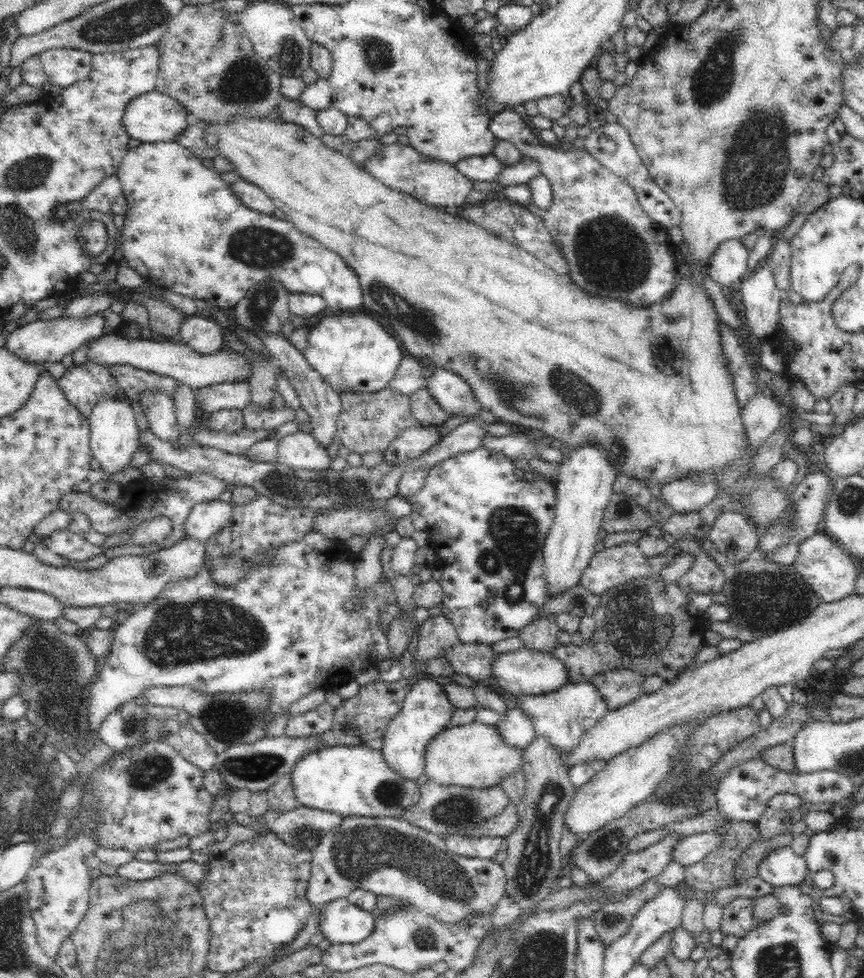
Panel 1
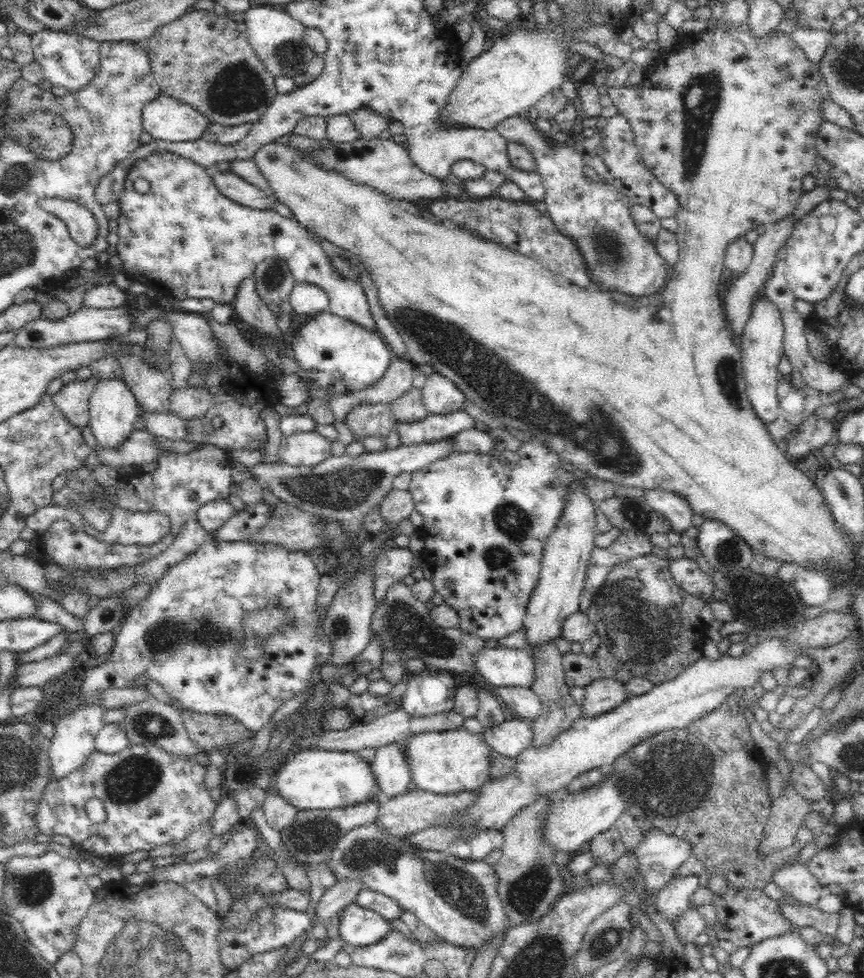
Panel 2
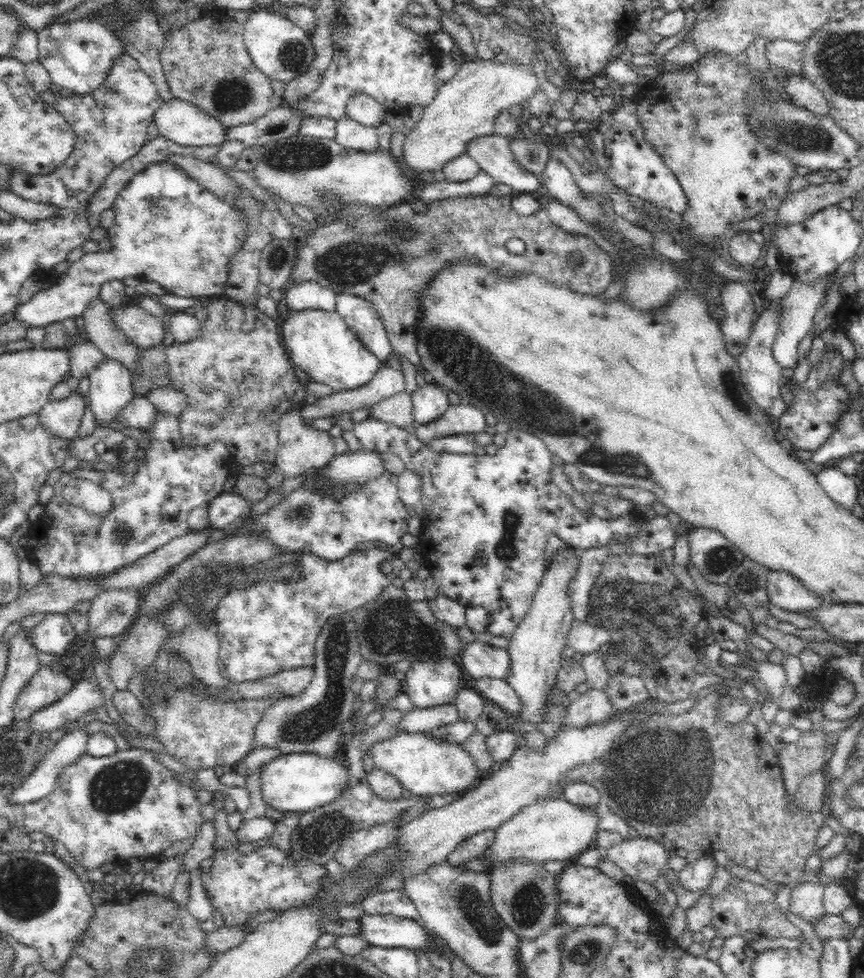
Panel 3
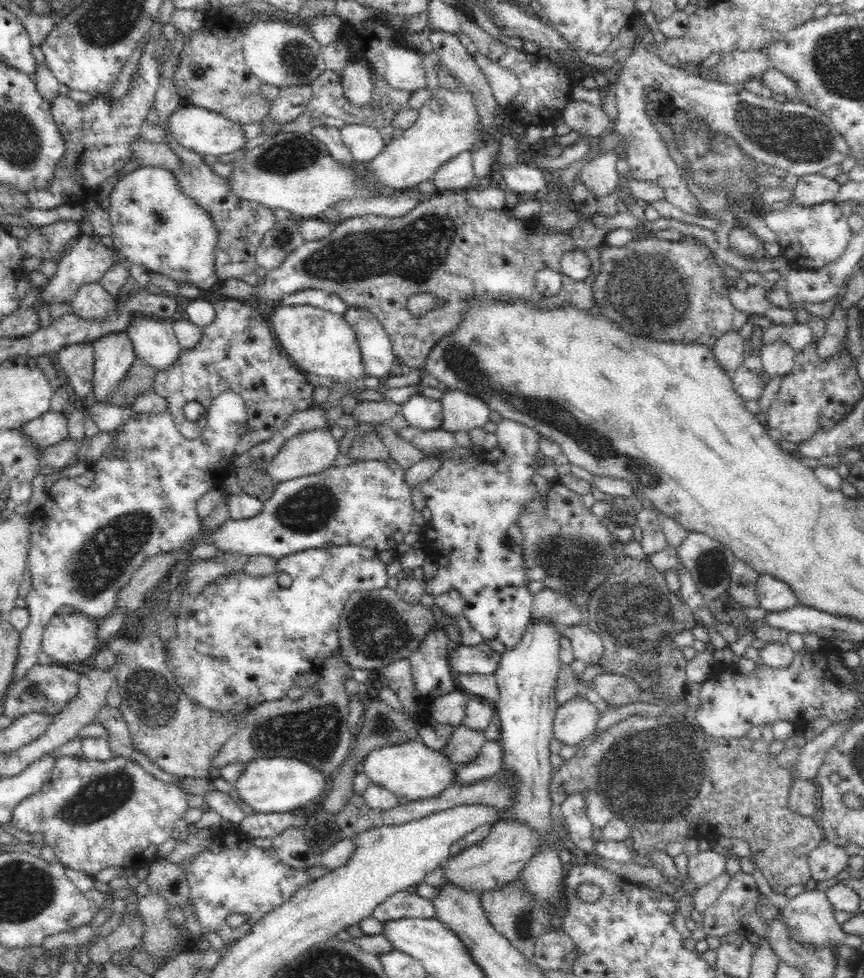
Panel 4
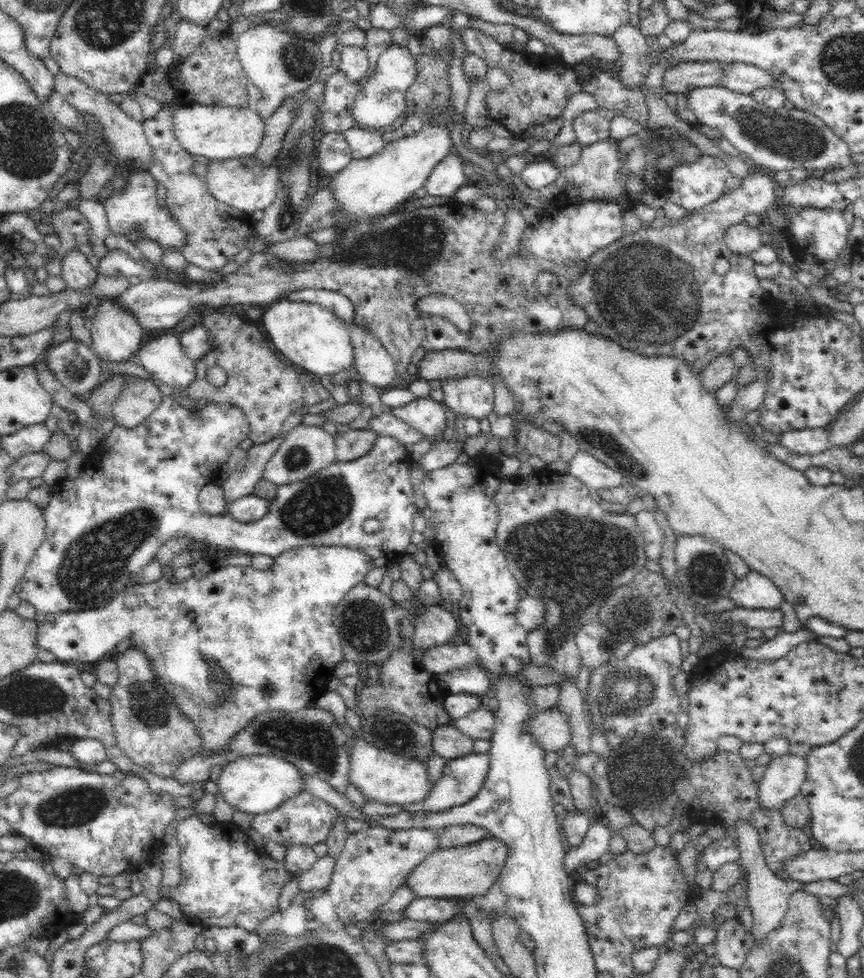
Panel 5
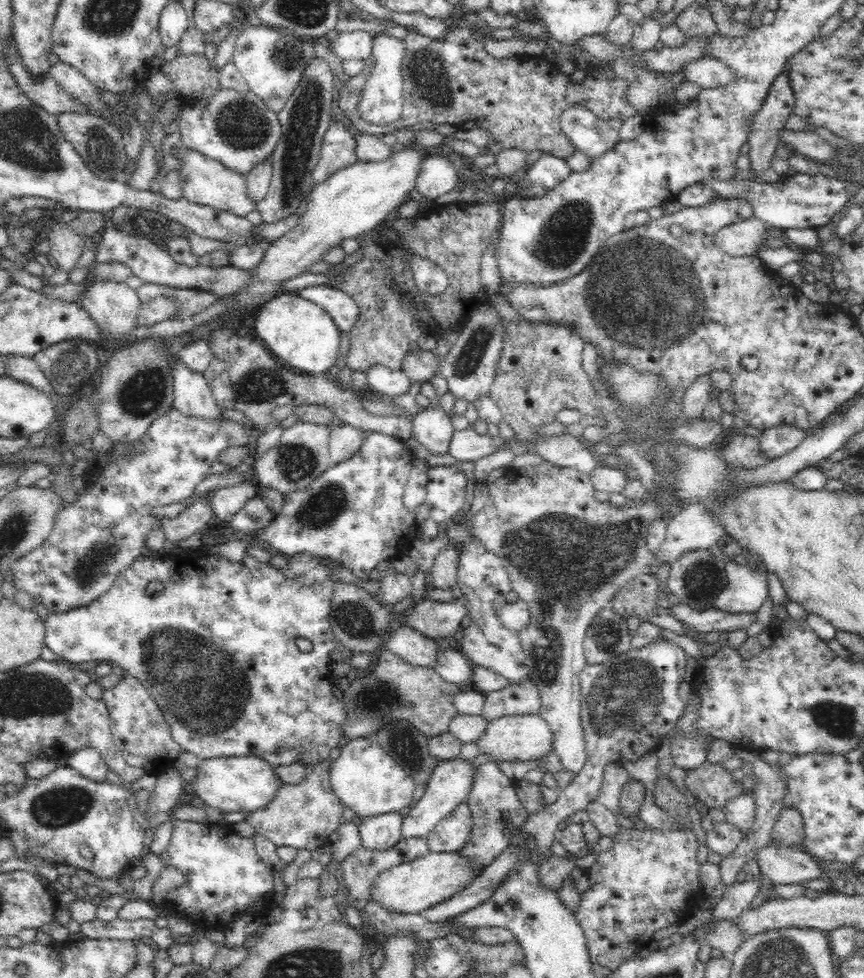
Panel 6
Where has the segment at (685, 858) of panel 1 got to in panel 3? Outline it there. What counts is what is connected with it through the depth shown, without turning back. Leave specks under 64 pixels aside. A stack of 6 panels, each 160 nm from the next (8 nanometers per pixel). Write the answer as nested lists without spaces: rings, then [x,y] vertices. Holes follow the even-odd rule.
[[[637,835],[612,846],[607,856],[614,866],[620,866],[626,872],[629,881],[641,880],[652,886],[670,868],[668,860],[672,857],[662,843]]]

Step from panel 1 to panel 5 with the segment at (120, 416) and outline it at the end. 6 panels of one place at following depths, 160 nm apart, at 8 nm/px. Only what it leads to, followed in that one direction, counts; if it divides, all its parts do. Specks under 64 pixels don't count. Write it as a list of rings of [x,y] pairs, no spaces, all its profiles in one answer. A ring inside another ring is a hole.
[[[102,298],[93,313],[90,347],[99,361],[120,364],[136,359],[143,328],[130,311],[119,308],[114,300]]]

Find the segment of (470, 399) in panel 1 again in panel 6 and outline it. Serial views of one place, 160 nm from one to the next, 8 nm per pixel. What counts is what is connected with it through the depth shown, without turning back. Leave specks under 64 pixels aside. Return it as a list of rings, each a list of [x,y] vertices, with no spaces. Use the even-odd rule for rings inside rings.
[[[433,401],[412,415],[413,437],[432,454],[446,454],[450,438],[455,431],[451,416]]]

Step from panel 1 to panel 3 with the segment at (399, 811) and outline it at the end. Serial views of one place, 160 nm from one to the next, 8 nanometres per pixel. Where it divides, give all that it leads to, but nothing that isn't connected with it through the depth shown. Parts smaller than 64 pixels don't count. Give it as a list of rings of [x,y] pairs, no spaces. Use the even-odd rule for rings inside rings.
[[[291,753],[274,758],[264,765],[262,796],[272,813],[308,812],[334,802],[350,786],[350,767],[340,756],[322,757],[320,754]]]

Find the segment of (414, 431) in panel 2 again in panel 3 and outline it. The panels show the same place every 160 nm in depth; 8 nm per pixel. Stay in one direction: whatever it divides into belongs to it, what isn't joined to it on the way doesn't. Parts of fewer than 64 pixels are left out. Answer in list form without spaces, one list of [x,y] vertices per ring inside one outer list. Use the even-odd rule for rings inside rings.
[[[462,401],[460,404],[450,405],[444,414],[428,424],[415,423],[414,435],[425,445],[434,439],[457,433],[478,433],[484,431],[487,425],[485,414],[476,406]]]

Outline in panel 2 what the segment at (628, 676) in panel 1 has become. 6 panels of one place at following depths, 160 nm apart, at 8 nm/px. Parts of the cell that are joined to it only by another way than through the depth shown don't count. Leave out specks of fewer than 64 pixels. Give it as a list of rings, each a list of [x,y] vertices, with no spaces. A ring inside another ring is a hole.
[[[598,678],[585,686],[584,716],[599,716],[621,706],[630,696],[625,682],[616,678]]]

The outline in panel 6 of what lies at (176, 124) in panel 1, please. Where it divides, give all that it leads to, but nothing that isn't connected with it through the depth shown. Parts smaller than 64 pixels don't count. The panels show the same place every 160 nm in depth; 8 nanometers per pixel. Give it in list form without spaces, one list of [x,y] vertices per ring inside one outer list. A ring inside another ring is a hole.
[[[220,89],[210,99],[196,101],[193,106],[182,106],[175,120],[182,146],[197,150],[244,175],[256,162],[266,158],[266,154],[272,154],[281,134],[277,113],[268,109],[261,98],[252,92],[239,93],[232,89]]]

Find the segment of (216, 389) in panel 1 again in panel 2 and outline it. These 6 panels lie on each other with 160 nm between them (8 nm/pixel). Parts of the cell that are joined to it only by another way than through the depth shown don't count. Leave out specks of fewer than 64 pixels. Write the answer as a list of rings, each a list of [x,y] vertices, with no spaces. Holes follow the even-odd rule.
[[[205,387],[173,389],[170,395],[170,413],[186,420],[204,416],[213,405],[214,397]]]

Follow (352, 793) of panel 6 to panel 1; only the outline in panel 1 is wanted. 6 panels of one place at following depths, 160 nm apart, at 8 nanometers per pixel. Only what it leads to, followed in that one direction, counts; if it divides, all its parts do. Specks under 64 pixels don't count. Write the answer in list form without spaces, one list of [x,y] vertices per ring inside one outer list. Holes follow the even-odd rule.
[[[472,722],[465,726],[449,725],[444,732],[432,738],[426,746],[426,770],[428,779],[438,784],[471,788],[491,788],[516,772],[524,770],[524,749],[506,742],[496,725]]]

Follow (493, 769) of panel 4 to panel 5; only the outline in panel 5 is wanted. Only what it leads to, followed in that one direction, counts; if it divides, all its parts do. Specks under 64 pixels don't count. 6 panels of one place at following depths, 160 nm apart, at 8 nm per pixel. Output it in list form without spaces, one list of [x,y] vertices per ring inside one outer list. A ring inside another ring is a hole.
[[[490,750],[448,761],[442,776],[424,799],[425,812],[442,812],[472,800],[490,772]]]

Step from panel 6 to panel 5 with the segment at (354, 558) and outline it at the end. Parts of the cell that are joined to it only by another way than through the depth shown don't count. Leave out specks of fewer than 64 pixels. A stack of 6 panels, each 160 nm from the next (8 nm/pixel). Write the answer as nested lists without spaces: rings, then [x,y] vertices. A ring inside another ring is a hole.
[[[172,396],[163,397],[159,407],[148,418],[145,418],[138,426],[134,428],[126,428],[115,424],[106,438],[94,446],[94,451],[87,455],[83,462],[83,469],[77,478],[63,479],[59,484],[54,485],[50,491],[50,502],[43,509],[42,517],[44,517],[44,538],[40,542],[35,555],[32,557],[25,575],[22,577],[22,589],[19,592],[19,597],[22,601],[30,602],[34,606],[35,618],[34,623],[40,626],[46,622],[48,615],[57,614],[58,612],[74,612],[79,610],[90,610],[93,607],[99,607],[109,602],[113,596],[119,595],[122,589],[125,589],[130,584],[135,574],[138,574],[149,562],[154,559],[158,549],[168,541],[176,539],[186,539],[186,544],[195,542],[205,543],[214,550],[236,550],[242,554],[266,555],[269,557],[278,556],[285,550],[298,549],[301,546],[338,546],[344,545],[356,550],[365,552],[372,558],[388,558],[392,554],[406,554],[406,547],[410,544],[410,536],[413,533],[413,516],[418,512],[415,506],[415,496],[413,486],[410,483],[410,467],[415,465],[406,452],[405,445],[398,442],[395,438],[389,436],[377,436],[374,446],[366,456],[361,456],[356,460],[348,462],[336,461],[334,464],[327,466],[325,469],[319,470],[315,475],[309,476],[296,482],[290,482],[285,485],[277,485],[275,498],[269,502],[269,510],[262,518],[258,518],[254,522],[238,522],[228,514],[225,515],[210,515],[202,511],[199,506],[198,496],[200,489],[208,483],[216,483],[220,471],[226,465],[228,457],[232,450],[238,447],[238,442],[248,438],[250,423],[244,411],[233,404],[224,403],[208,403],[204,408],[200,409],[195,415],[190,415],[184,407],[180,405]],[[367,518],[375,518],[380,522],[379,530],[376,532],[367,533],[364,531],[364,521]]]

